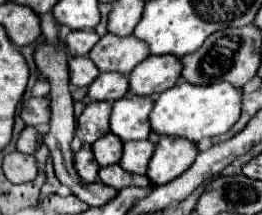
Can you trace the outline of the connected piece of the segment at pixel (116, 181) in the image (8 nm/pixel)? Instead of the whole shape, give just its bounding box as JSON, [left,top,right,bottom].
[99,166,149,190]

